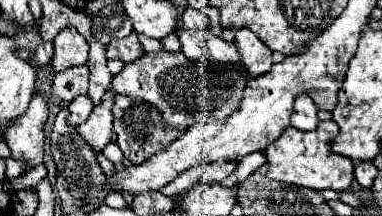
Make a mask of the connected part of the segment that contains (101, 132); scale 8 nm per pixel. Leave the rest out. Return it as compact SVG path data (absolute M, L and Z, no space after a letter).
M106 90L106 94L102 96L102 102L98 106L94 106L92 114L88 116L88 120L84 124L78 126L78 132L82 134L82 138L92 146L92 150L100 152L112 136L112 106L114 106L114 92Z

